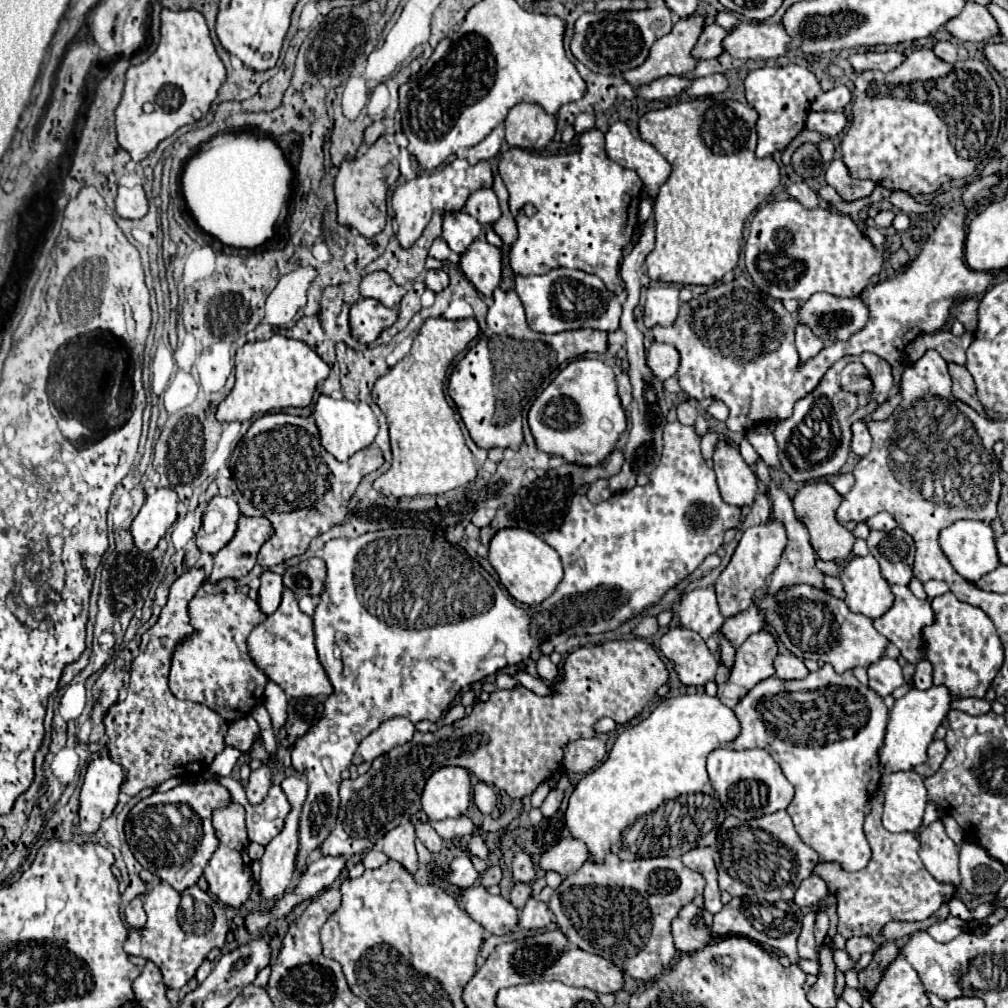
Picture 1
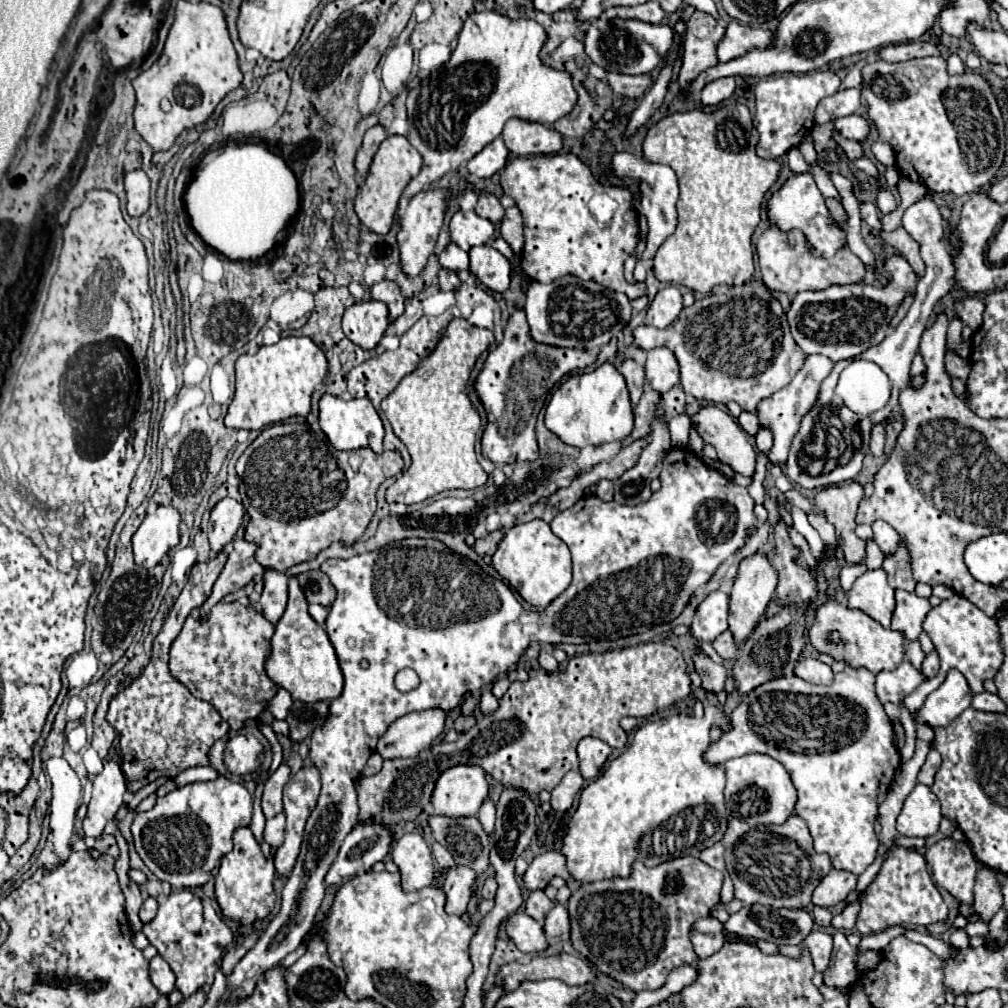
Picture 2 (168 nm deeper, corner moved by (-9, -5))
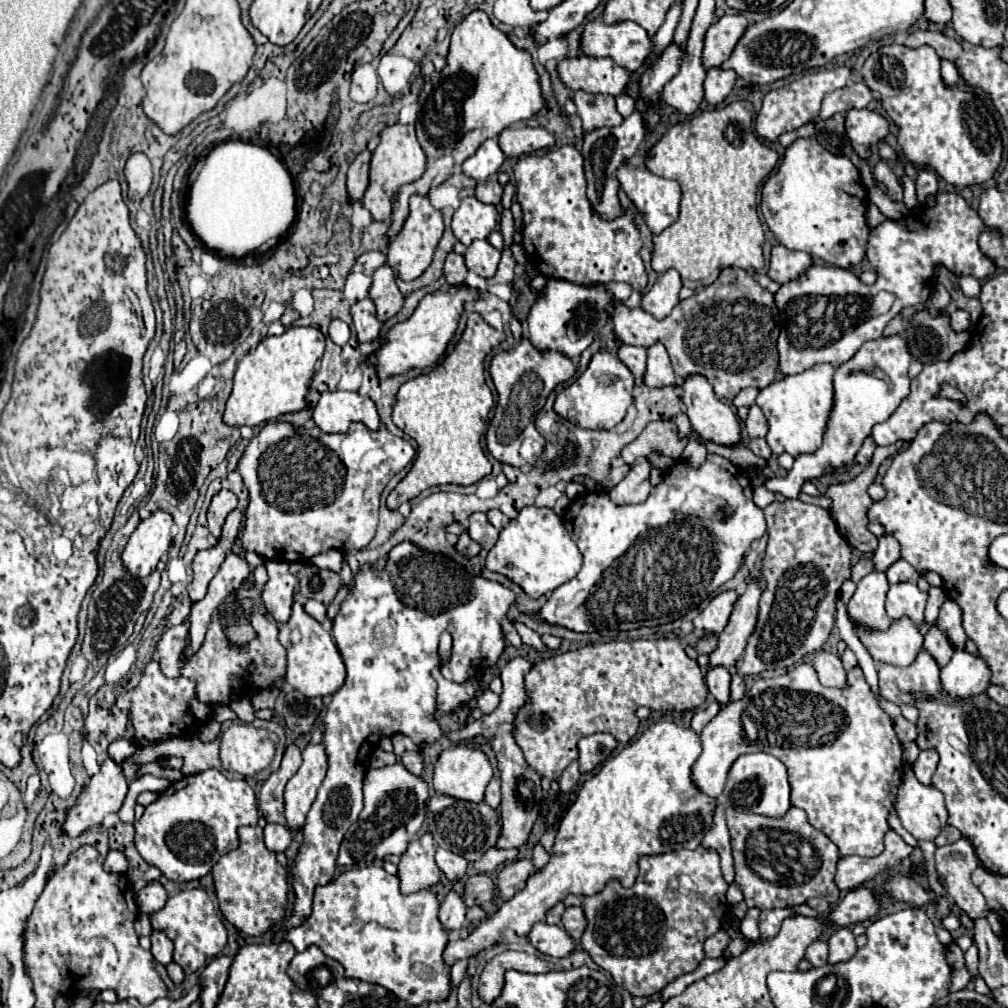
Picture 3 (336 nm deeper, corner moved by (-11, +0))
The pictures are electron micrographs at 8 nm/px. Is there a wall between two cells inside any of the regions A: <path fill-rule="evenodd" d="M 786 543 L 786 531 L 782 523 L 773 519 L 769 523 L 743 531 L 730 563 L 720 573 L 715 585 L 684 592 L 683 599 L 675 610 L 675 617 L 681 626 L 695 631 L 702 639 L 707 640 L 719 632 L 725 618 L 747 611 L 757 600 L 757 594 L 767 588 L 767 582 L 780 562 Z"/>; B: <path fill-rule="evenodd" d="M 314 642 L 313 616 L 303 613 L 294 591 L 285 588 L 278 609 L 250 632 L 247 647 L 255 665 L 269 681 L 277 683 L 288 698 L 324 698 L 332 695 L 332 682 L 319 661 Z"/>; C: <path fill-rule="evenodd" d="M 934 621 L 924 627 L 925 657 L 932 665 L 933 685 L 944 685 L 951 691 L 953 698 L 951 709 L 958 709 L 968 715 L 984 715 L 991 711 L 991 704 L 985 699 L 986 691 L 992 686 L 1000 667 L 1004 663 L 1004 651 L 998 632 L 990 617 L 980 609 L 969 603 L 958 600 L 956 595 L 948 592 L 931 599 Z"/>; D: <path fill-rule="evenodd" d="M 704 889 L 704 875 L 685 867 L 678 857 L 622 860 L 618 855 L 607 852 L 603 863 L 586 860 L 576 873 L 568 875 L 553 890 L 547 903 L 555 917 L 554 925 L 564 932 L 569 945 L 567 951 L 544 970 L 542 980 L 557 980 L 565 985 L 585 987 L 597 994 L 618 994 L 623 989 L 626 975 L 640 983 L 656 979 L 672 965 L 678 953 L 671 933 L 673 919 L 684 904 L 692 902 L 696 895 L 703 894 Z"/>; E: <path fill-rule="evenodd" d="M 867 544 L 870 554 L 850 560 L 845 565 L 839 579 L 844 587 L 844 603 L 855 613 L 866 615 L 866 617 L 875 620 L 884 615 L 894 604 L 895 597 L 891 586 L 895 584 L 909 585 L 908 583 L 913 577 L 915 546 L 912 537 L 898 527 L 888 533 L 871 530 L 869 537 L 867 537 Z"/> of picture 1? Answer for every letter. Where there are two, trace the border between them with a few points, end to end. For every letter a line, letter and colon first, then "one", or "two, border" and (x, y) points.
A: two, border (714, 586), (719, 613), (724, 618)
B: one
C: two, border (984, 698), (962, 697), (953, 699)
D: two, border (569, 945), (572, 944), (587, 952), (603, 956), (614, 963), (625, 975)
E: two, border (869, 554), (877, 562), (880, 574), (890, 586)

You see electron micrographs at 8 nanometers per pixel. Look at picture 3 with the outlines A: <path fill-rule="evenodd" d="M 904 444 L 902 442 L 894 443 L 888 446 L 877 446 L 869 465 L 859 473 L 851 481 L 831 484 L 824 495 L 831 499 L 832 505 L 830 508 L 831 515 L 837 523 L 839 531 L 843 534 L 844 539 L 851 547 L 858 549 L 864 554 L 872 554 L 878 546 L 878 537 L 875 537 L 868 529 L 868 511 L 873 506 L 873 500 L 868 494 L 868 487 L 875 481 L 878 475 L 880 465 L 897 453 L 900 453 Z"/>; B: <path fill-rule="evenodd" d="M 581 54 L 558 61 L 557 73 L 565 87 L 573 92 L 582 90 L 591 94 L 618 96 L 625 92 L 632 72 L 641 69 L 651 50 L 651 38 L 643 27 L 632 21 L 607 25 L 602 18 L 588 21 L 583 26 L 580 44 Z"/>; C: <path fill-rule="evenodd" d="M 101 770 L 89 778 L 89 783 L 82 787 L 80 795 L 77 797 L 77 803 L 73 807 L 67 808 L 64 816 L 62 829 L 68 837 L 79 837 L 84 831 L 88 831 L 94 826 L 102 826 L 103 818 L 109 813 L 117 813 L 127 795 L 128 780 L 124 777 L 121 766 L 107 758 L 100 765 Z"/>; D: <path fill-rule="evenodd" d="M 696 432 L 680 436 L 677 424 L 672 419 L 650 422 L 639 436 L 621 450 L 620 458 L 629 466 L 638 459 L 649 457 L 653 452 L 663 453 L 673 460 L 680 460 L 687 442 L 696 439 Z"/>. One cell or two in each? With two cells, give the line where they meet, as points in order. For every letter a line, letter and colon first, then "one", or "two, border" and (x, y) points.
A: one
B: two, border (581, 53), (591, 56), (609, 57), (631, 72)
C: one
D: one

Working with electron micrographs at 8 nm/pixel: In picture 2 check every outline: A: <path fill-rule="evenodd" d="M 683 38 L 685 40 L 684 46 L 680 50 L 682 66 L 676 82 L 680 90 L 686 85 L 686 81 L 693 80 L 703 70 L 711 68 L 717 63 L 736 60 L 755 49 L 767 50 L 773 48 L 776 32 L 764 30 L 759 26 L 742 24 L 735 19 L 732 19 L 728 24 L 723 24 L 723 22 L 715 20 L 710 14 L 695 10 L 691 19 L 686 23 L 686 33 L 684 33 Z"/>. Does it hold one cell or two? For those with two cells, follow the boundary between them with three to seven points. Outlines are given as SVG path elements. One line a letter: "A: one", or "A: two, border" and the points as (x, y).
A: two, border (726, 24), (724, 35), (716, 46), (716, 57), (719, 62)

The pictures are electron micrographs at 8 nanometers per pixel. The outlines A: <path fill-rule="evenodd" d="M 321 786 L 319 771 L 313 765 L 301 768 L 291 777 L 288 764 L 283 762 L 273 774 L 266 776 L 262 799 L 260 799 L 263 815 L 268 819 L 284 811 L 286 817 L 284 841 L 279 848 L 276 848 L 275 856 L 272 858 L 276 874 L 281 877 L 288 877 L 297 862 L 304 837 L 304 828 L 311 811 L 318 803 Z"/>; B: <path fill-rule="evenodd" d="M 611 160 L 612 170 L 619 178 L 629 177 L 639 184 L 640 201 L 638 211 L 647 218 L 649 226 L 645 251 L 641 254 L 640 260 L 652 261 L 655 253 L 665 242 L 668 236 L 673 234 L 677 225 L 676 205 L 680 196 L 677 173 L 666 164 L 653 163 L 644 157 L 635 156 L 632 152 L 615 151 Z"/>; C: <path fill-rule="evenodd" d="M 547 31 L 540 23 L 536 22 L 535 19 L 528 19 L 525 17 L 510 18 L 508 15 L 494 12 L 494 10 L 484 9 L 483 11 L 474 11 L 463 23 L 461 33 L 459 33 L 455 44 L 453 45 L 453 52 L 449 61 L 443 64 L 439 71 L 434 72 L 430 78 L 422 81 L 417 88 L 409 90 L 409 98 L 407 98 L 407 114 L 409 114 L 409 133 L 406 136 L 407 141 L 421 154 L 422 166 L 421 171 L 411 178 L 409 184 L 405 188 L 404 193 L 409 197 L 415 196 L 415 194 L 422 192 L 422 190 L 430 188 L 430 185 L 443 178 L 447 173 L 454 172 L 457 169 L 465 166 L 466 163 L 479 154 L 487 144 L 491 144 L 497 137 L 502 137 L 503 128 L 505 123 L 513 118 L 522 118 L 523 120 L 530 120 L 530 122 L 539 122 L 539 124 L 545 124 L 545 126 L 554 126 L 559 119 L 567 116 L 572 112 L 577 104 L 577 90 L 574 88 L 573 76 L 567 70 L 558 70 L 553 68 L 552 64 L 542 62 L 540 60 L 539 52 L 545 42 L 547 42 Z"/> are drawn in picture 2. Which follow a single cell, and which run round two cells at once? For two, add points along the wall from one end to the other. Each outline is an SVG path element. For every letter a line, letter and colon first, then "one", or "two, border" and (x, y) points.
A: two, border (290, 776), (281, 793), (284, 810)
B: one
C: one

